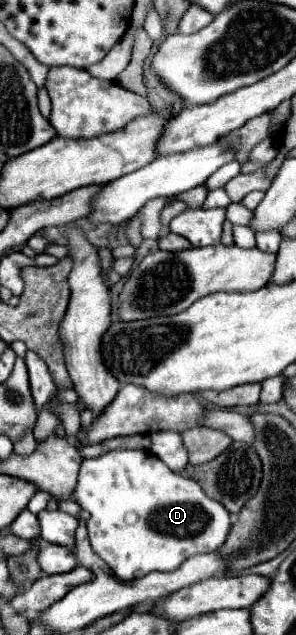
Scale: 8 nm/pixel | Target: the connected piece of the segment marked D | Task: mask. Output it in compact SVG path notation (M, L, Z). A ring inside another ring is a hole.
M116 449L82 461L72 501L90 513L86 527L92 549L122 581L132 581L152 571L174 571L188 555L220 549L230 531L230 513L224 505L208 499L194 479L170 471L156 455L140 449Z

